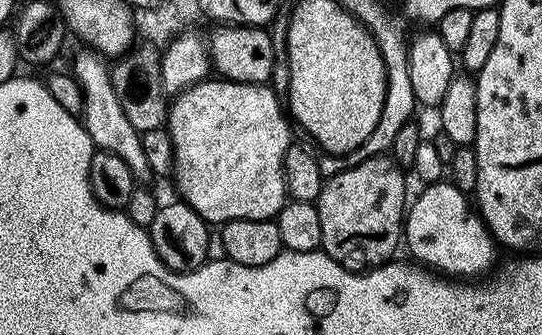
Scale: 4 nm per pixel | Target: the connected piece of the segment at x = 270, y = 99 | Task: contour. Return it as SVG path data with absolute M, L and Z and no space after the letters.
M210 77L204 83L196 83L194 87L186 87L184 91L176 96L177 99L168 104L167 107L167 130L169 129L169 143L173 146L173 179L177 182L177 191L180 202L185 203L199 217L203 217L210 225L222 225L231 222L232 219L270 219L276 216L281 206L287 201L285 189L285 174L283 173L283 157L285 150L289 148L291 136L289 136L290 120L283 110L283 103L277 100L277 95L272 91L272 86L260 83L232 83L229 79Z

